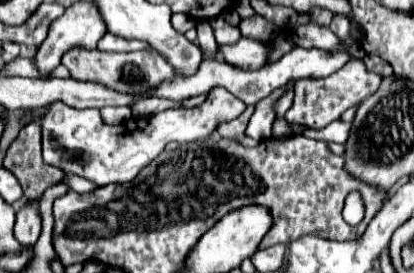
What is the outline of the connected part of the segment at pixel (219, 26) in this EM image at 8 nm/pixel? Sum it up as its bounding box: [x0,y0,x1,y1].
[210,17,240,45]

